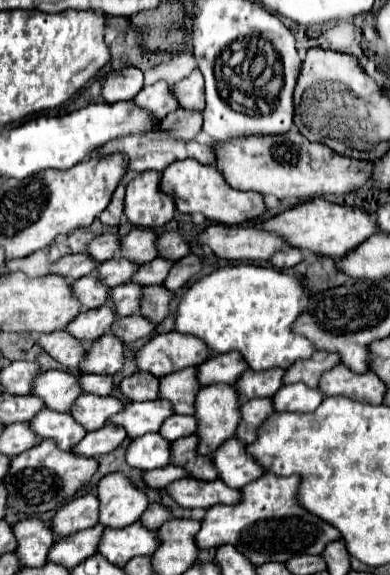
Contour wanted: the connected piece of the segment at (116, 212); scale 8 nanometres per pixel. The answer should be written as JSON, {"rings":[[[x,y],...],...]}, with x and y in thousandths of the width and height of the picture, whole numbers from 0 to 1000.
{"rings":[[[310,313],[305,317],[305,327],[300,334],[290,334],[290,344],[279,351],[279,362],[254,376],[254,383],[269,390],[269,393],[300,393],[315,379],[315,341],[321,341],[321,320],[326,313]]]}

